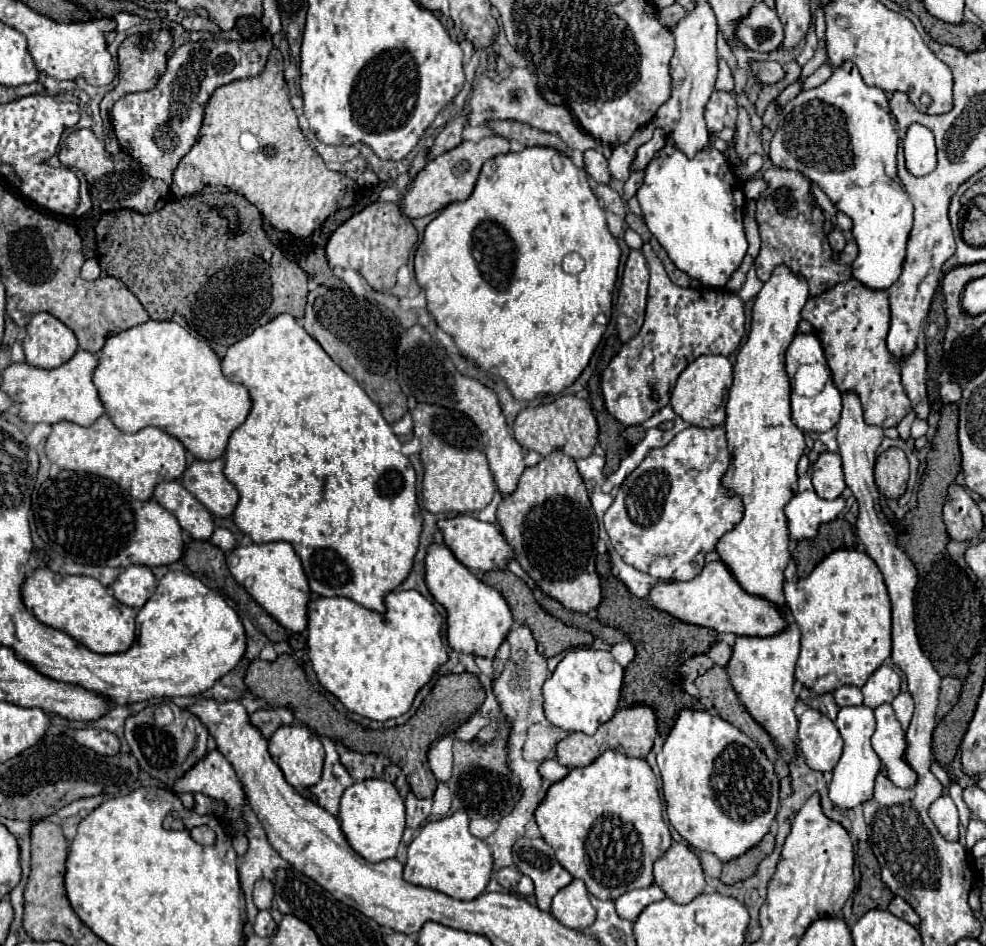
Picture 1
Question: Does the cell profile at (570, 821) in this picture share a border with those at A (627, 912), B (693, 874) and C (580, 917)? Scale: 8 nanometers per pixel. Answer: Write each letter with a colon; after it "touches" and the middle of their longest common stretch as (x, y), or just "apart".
A: touches (632, 889)
B: touches (656, 860)
C: touches (584, 884)

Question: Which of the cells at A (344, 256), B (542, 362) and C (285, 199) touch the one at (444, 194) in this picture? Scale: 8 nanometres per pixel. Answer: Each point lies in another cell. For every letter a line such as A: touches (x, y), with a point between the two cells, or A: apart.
A: touches (403, 212)
B: touches (475, 182)
C: apart

